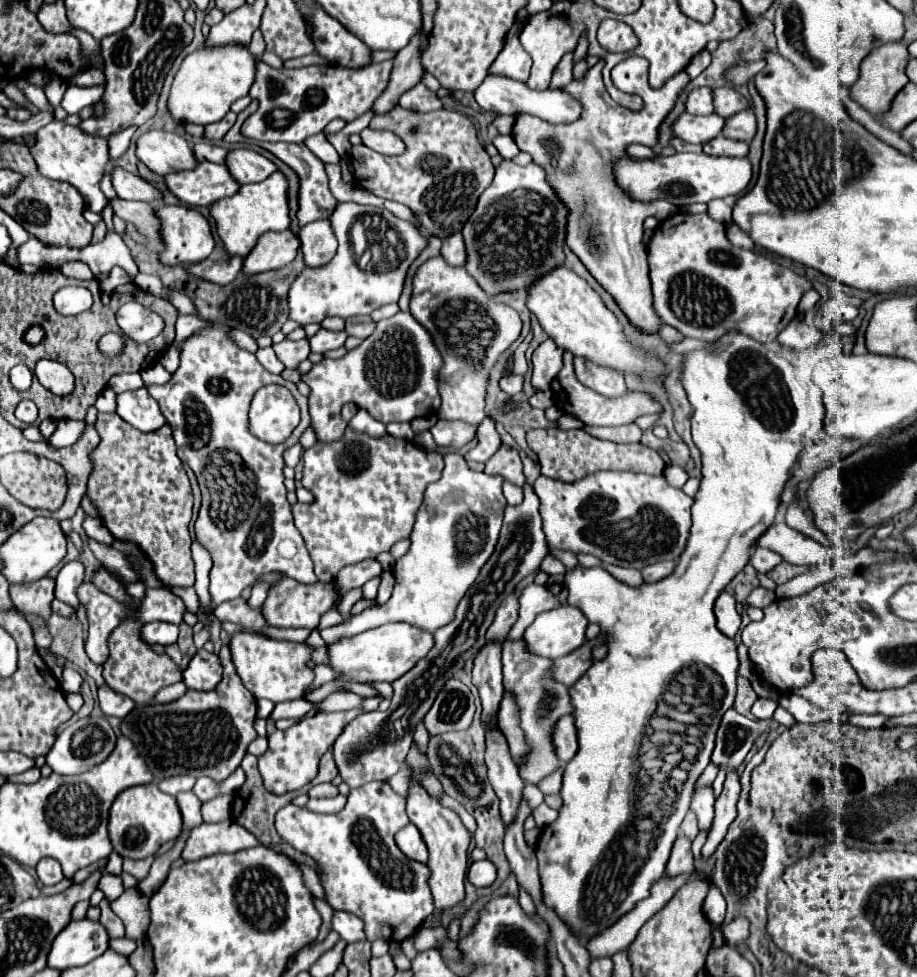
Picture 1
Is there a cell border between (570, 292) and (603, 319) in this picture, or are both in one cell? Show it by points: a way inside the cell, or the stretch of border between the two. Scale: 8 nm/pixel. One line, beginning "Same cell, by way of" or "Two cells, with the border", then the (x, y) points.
Same cell, by way of (583, 309)

